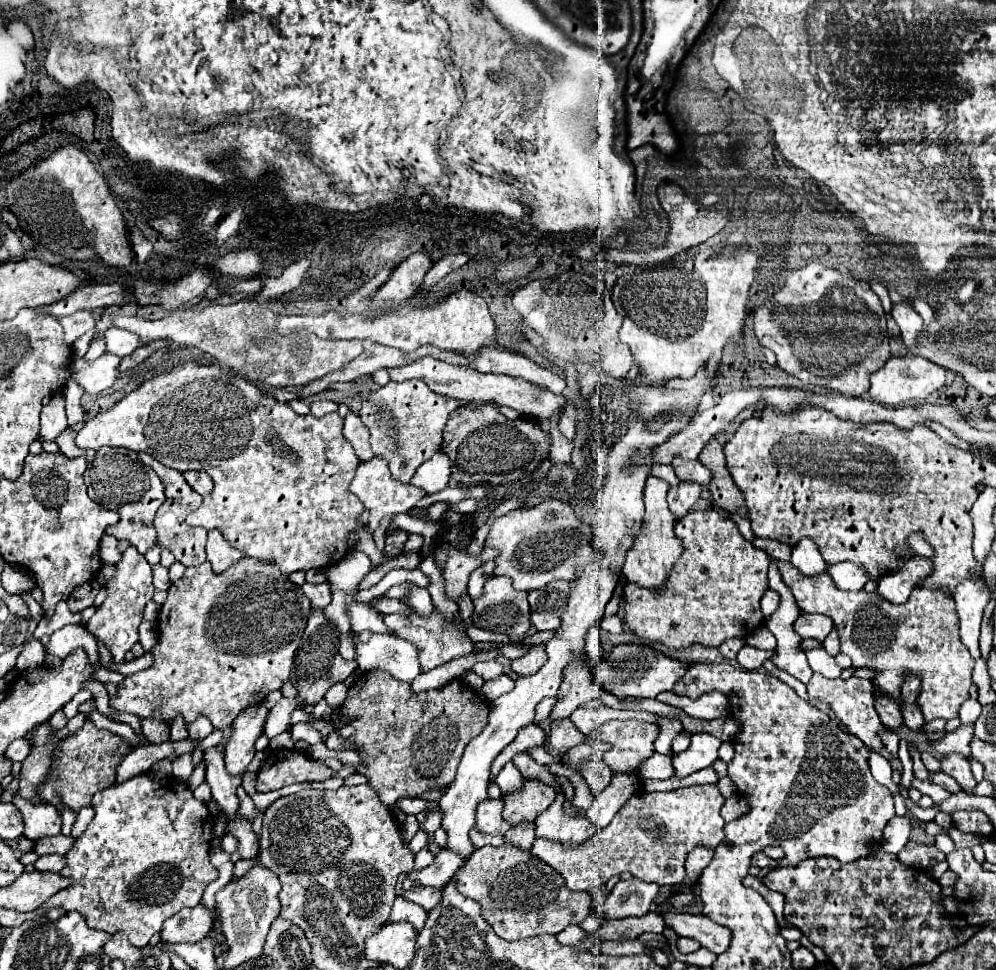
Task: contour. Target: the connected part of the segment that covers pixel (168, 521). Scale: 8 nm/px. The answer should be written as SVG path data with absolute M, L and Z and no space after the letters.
M139 454L141 462L149 468L153 468L157 472L157 476L161 478L163 486L165 486L165 494L167 494L167 500L163 502L163 506L157 510L155 514L155 530L157 530L157 540L163 548L171 550L173 556L177 558L177 562L181 562L183 566L191 568L191 566L199 566L201 562L205 562L205 542L207 542L207 530L203 528L191 528L189 524L185 524L185 518L187 514L191 514L193 510L199 508L201 504L201 496L185 482L183 478L183 472L179 470L173 470L173 468L167 468L163 466L161 462L153 460L149 454Z

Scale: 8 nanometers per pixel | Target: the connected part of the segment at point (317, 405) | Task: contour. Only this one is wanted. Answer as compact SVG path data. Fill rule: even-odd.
M313 400L313 402L309 402L309 408L313 410L313 414L317 418L321 418L321 416L331 414L333 410L337 410L337 404L331 402L331 400Z

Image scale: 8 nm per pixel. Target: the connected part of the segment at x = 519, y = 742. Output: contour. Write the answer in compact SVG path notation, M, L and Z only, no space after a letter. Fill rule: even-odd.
M529 724L527 728L521 728L517 738L493 760L491 764L491 776L489 776L489 782L497 776L497 772L501 772L503 764L507 764L515 754L519 752L527 752L529 748L535 748L535 746L541 746L545 742L545 732L537 726L537 724Z

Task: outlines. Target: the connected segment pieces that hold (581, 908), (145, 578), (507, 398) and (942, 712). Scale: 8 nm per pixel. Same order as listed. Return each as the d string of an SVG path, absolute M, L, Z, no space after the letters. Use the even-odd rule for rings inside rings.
M503 844L499 848L483 846L457 870L457 890L481 904L483 918L491 924L497 936L519 940L537 934L559 934L569 924L579 924L591 910L587 892L567 890L563 876L547 868L527 850Z
M129 546L121 554L121 560L115 564L113 578L105 584L105 590L107 590L105 602L97 608L93 618L85 624L87 630L91 634L95 634L109 648L115 662L125 660L125 654L139 640L137 628L143 622L143 608L153 598L153 592L155 592L155 588L151 584L151 578L153 578L151 564L133 546Z
M419 358L413 364L407 366L399 366L399 368L391 368L389 370L391 380L395 382L403 382L403 380L423 380L433 392L451 396L455 400L461 402L495 402L495 404L503 404L509 406L513 410L517 410L519 414L531 416L537 422L547 422L553 414L561 414L563 406L565 406L565 396L561 394L553 394L551 390L545 390L533 382L527 382L523 378L513 378L513 376L497 376L497 374L481 374L473 368L465 368L465 366L453 366L435 358Z
M777 560L777 568L803 612L821 612L833 618L839 628L841 652L853 660L853 666L877 670L871 682L883 696L903 706L901 686L911 674L921 680L917 706L925 722L935 718L957 718L961 704L969 698L975 660L959 638L959 618L953 598L933 590L913 590L909 600L897 606L883 600L877 592L837 590L827 572L809 578L791 562L783 560Z

